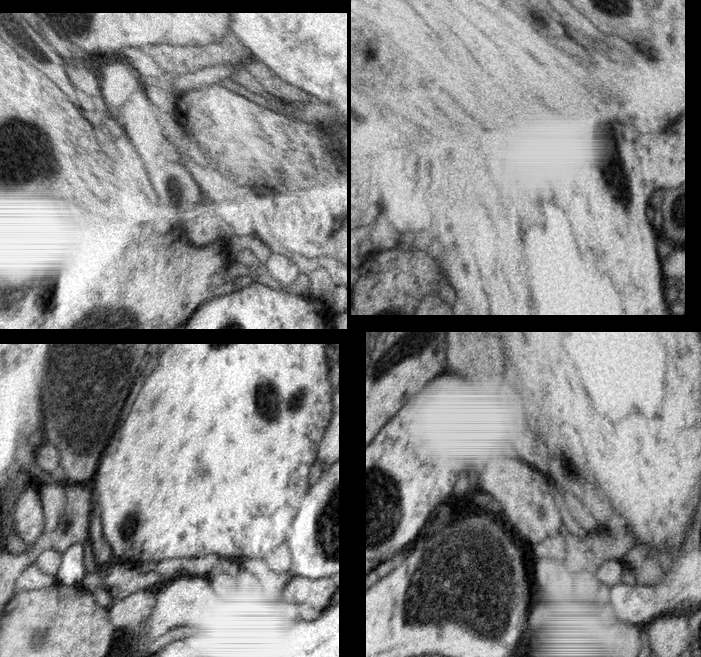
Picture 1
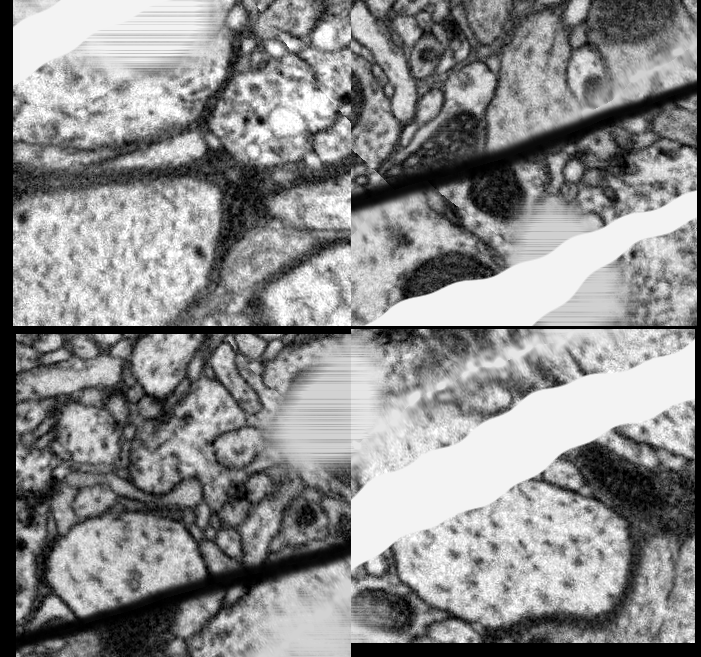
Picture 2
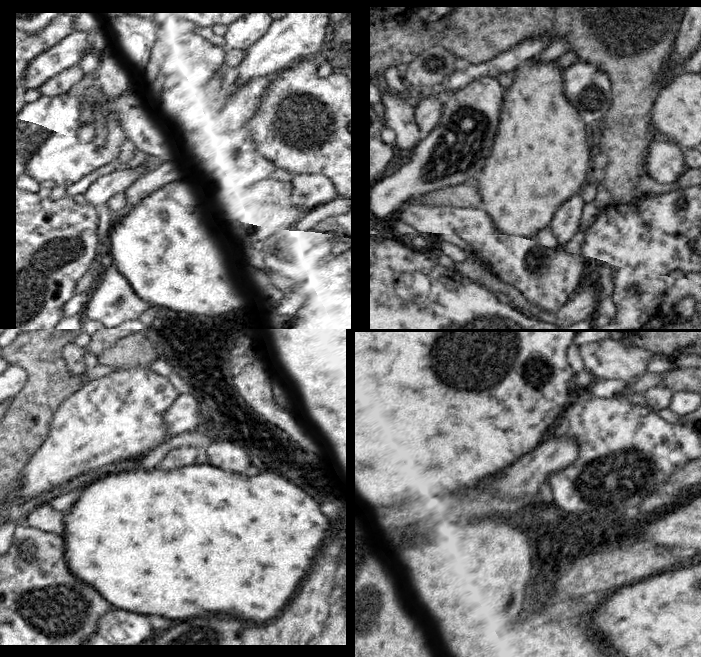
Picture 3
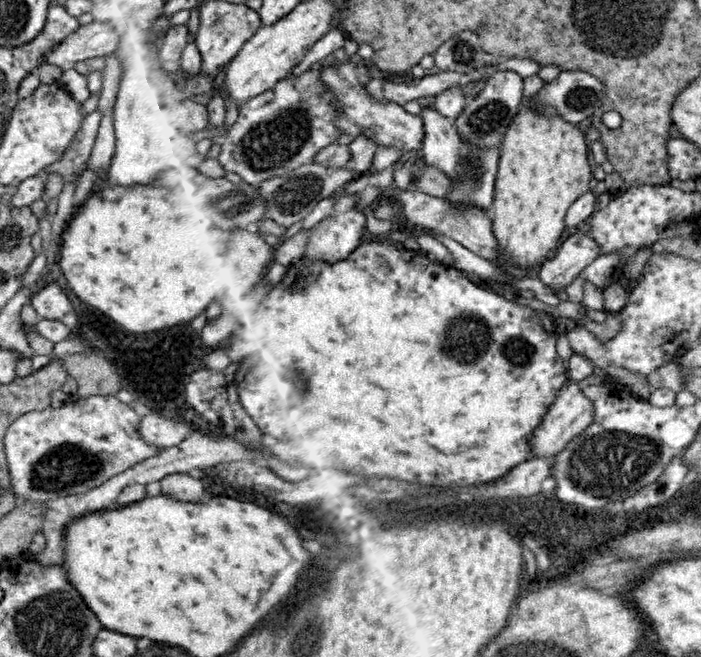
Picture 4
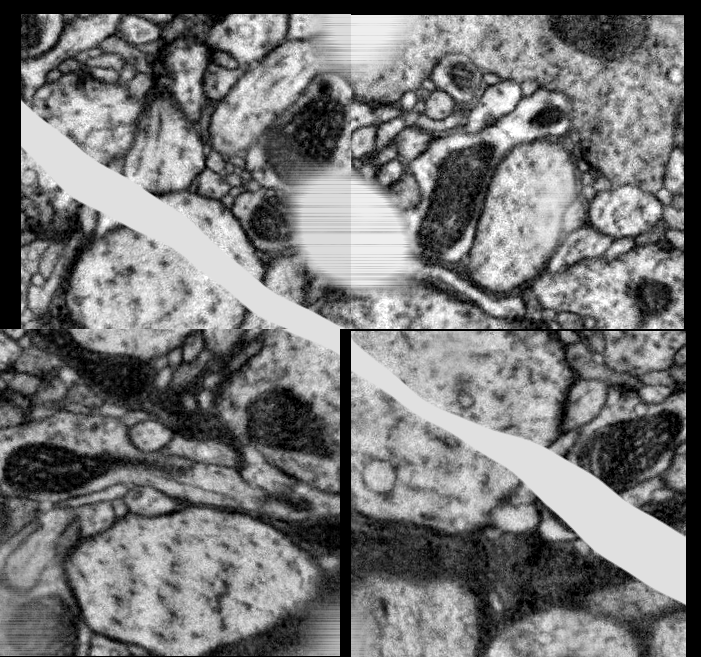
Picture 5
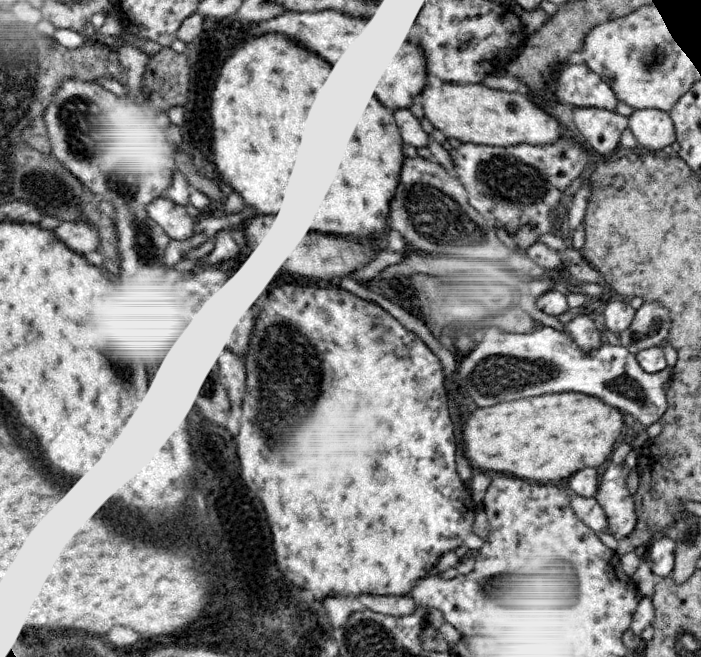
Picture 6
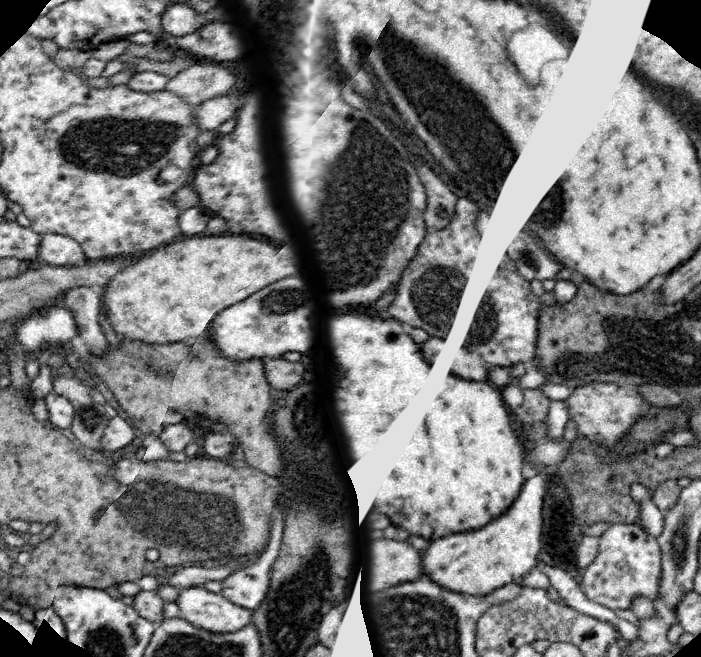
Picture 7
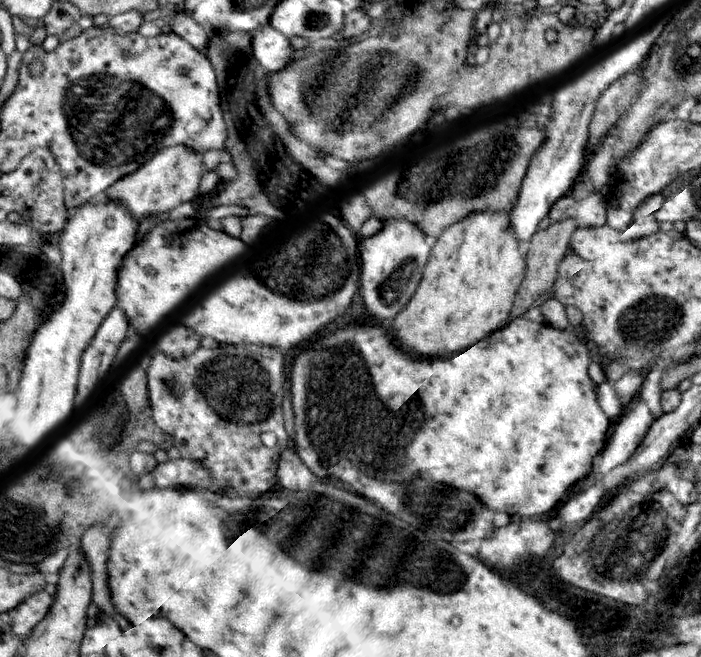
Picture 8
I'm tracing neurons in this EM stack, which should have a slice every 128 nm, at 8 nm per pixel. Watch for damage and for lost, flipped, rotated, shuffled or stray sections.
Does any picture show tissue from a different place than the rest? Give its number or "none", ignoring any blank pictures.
1

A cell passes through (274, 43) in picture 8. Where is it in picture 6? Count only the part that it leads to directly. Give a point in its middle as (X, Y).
(600, 130)

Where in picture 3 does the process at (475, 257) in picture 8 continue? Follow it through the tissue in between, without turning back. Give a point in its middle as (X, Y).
(540, 162)

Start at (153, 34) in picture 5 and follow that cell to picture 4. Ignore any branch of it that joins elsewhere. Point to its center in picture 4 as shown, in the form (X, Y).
(91, 41)

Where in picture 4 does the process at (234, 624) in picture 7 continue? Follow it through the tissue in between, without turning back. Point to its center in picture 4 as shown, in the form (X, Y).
(225, 28)

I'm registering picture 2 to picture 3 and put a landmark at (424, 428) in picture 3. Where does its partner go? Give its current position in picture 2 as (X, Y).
(112, 101)

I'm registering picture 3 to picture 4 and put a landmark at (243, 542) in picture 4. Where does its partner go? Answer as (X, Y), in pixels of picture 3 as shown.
(287, 518)

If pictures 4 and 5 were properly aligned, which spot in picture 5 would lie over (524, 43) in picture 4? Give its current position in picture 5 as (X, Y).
(517, 52)

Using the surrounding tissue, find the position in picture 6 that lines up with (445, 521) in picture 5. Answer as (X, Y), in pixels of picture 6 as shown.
(286, 537)

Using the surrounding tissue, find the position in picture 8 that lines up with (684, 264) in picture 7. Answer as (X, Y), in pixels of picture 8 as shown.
(93, 557)

